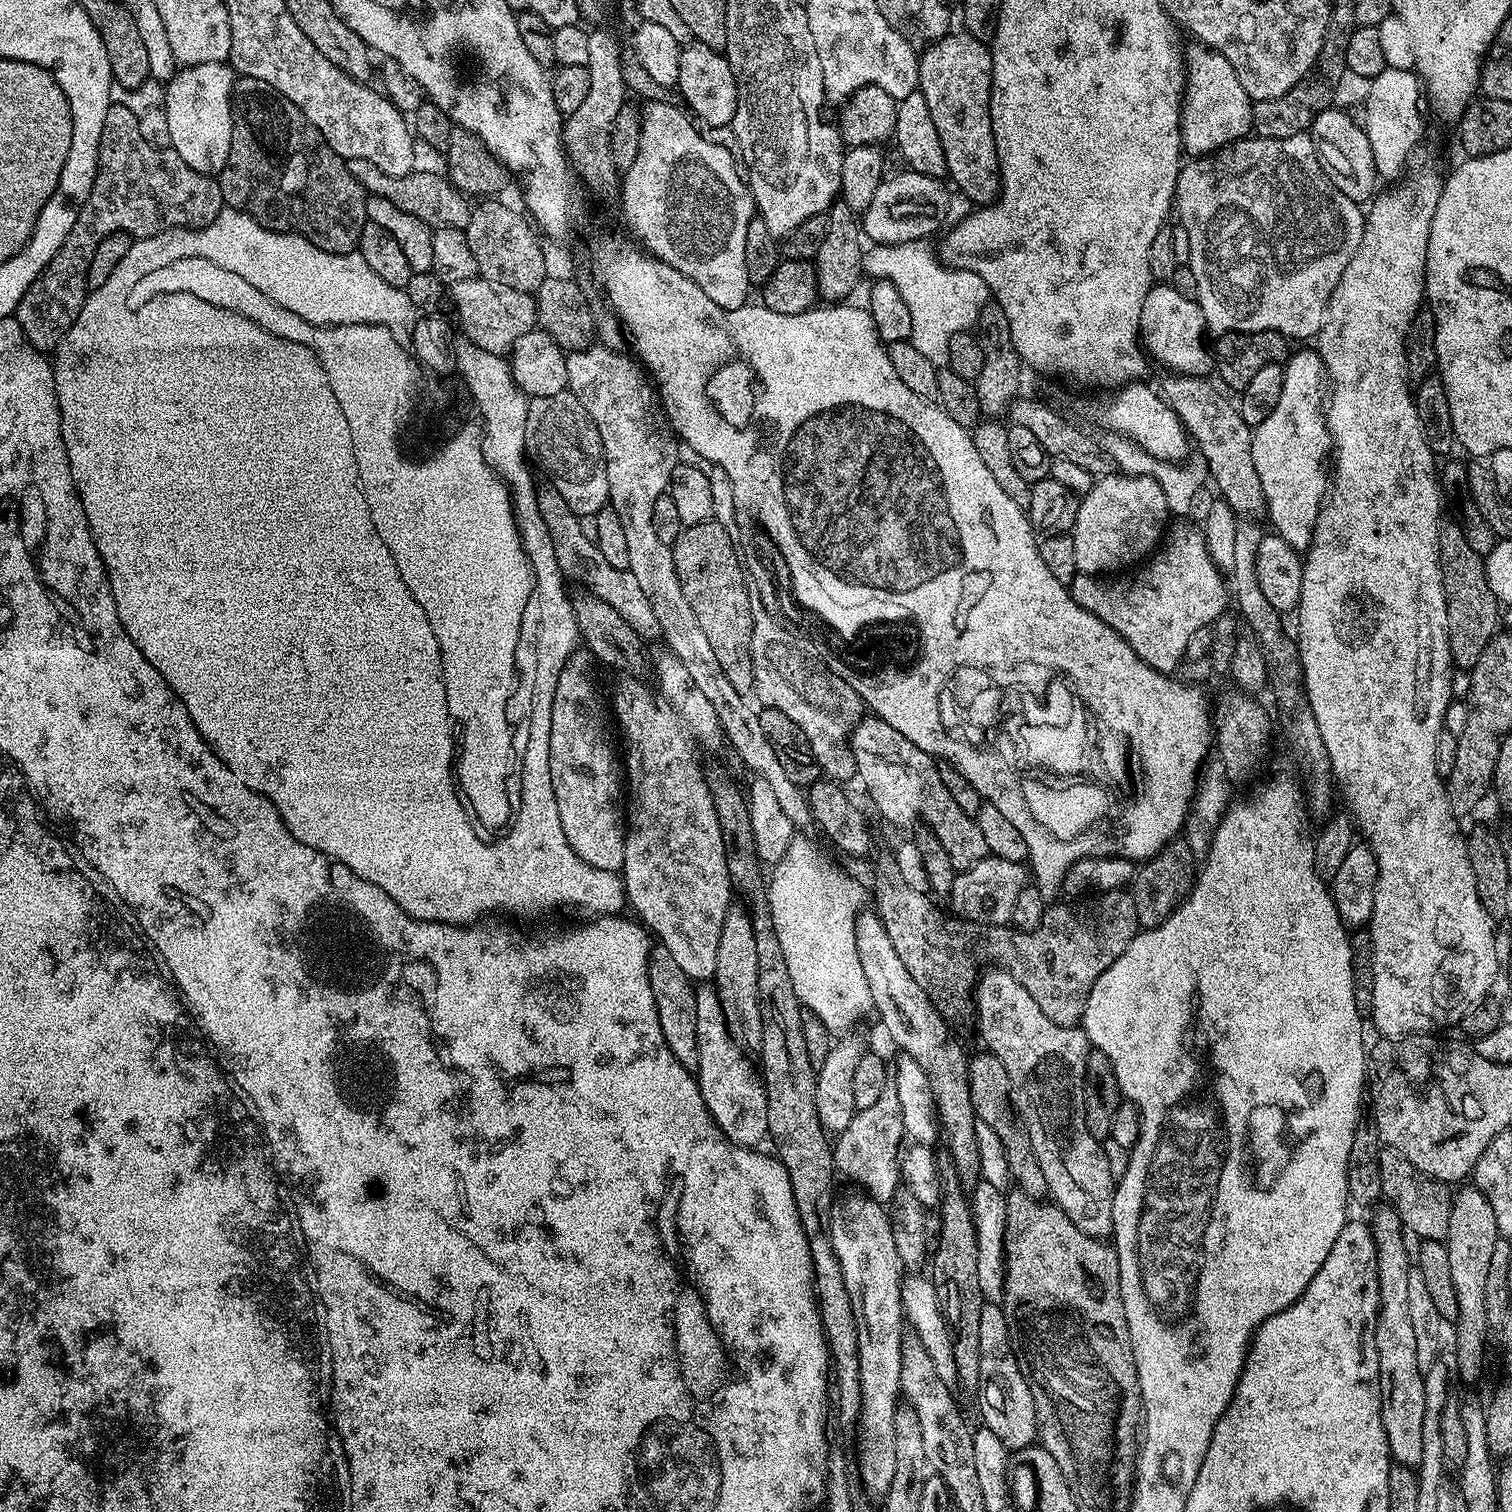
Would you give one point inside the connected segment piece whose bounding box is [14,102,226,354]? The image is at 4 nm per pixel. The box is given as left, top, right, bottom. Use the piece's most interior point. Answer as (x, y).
(141, 190)

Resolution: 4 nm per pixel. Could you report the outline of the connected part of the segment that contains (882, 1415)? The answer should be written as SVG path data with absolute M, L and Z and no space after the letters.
M867 1194L859 1195L848 1196L833 1207L830 1237L856 1316L860 1371L860 1453L856 1460L860 1463L860 1480L870 1495L883 1498L890 1490L890 1482L894 1482L894 1414L902 1396L902 1342L906 1335L904 1303L900 1301L902 1265L885 1205Z

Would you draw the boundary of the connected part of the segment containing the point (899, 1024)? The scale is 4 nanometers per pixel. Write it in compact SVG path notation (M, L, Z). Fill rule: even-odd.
M867 910L856 913L856 945L858 960L862 962L862 974L866 974L866 982L870 986L875 1015L880 1015L889 1038L905 1052L903 1055L918 1062L918 1066L926 1070L926 1078L930 1078L930 1086L936 1099L936 1114L942 1136L943 1139L948 1139L947 1155L952 1157L952 1165L961 1181L975 1181L980 1174L976 1137L978 1121L970 1096L966 1055L948 1037L949 1025L937 1012L922 986L918 986L918 982L910 978L910 970L902 966L902 958L898 958L894 951L890 934L886 934L886 926L882 926L879 915L870 914Z

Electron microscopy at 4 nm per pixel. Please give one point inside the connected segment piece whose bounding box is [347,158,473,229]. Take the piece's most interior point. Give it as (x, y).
(427, 195)

